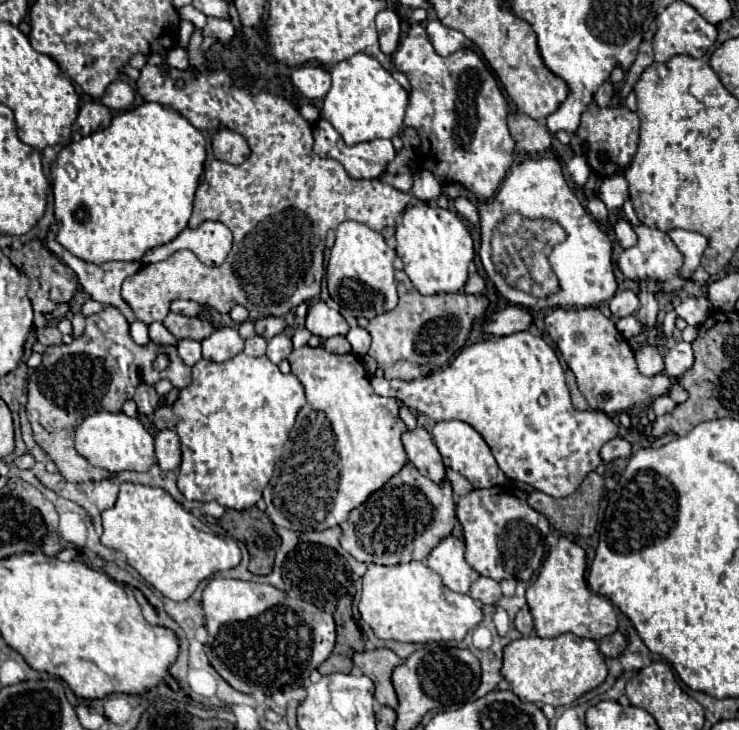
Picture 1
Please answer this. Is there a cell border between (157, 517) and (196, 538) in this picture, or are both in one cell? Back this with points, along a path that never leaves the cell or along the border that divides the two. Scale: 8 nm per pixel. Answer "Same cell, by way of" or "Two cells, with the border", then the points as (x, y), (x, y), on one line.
Same cell, by way of (184, 522)

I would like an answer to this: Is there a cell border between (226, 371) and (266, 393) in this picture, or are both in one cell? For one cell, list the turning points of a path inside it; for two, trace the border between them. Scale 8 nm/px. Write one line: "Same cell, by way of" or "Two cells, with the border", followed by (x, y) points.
Same cell, by way of (249, 382)

